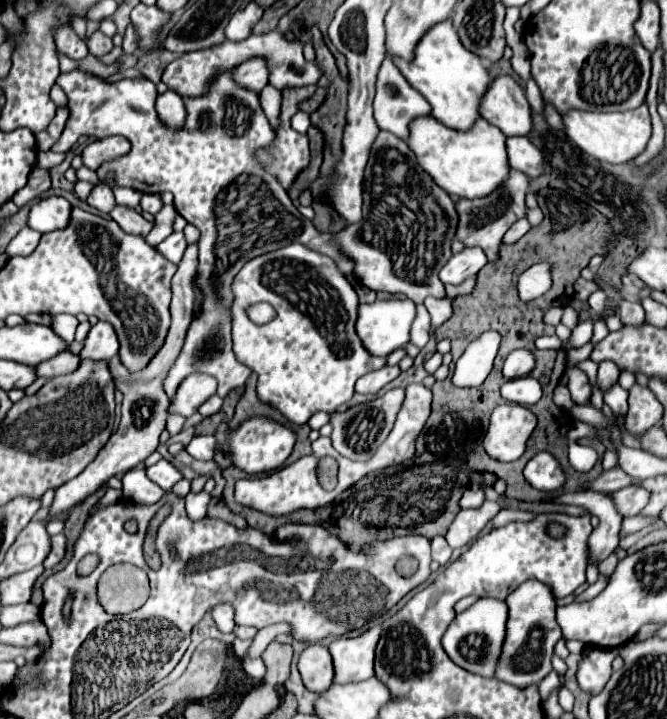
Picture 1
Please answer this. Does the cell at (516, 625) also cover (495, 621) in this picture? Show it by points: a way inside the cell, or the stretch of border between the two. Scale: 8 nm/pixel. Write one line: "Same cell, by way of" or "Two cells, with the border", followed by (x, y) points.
Two cells, with the border (495, 677), (497, 670), (497, 662), (498, 659), (501, 658), (502, 647), (505, 644), (506, 621), (508, 620), (508, 606), (506, 605), (505, 600)

